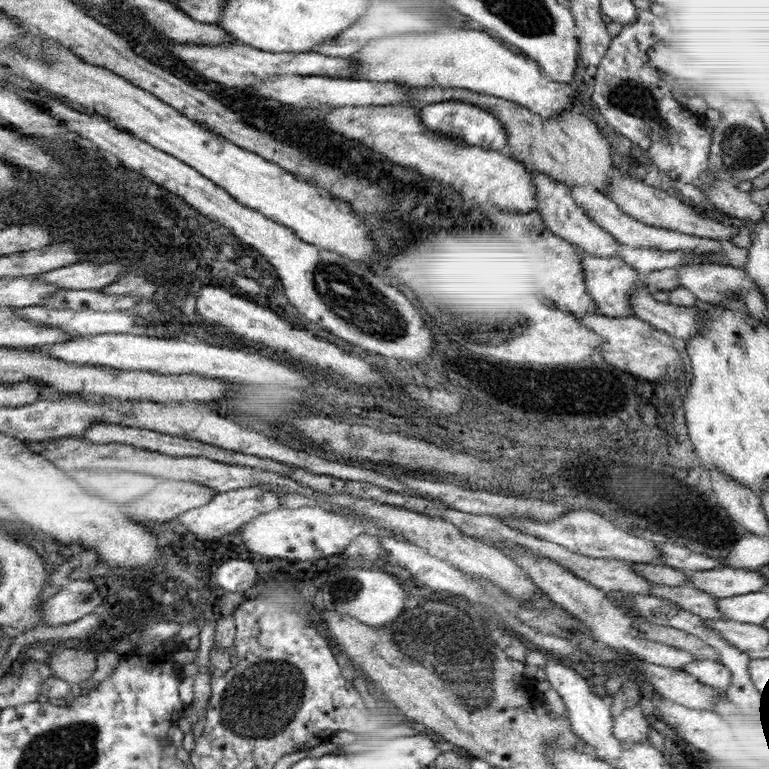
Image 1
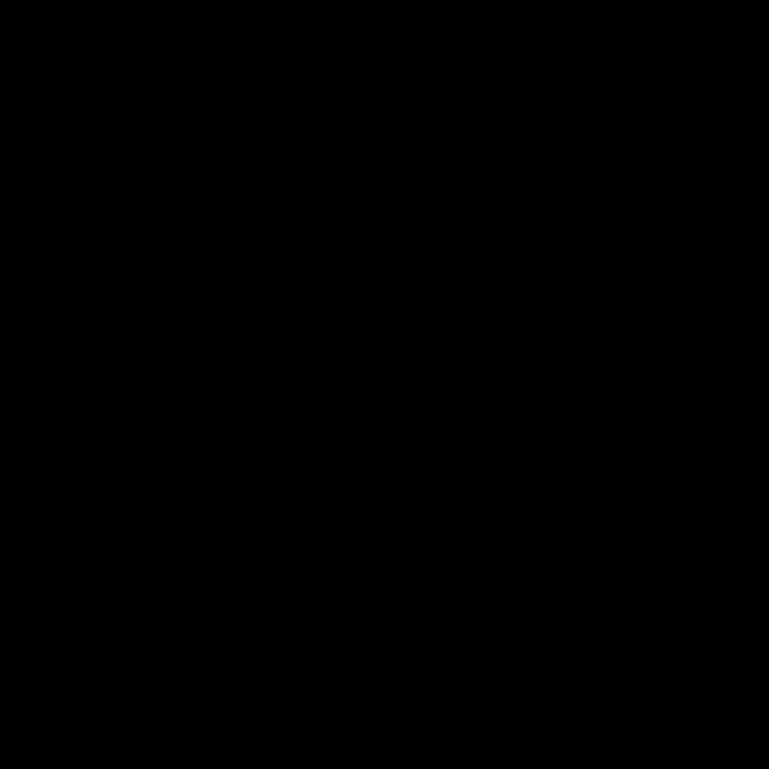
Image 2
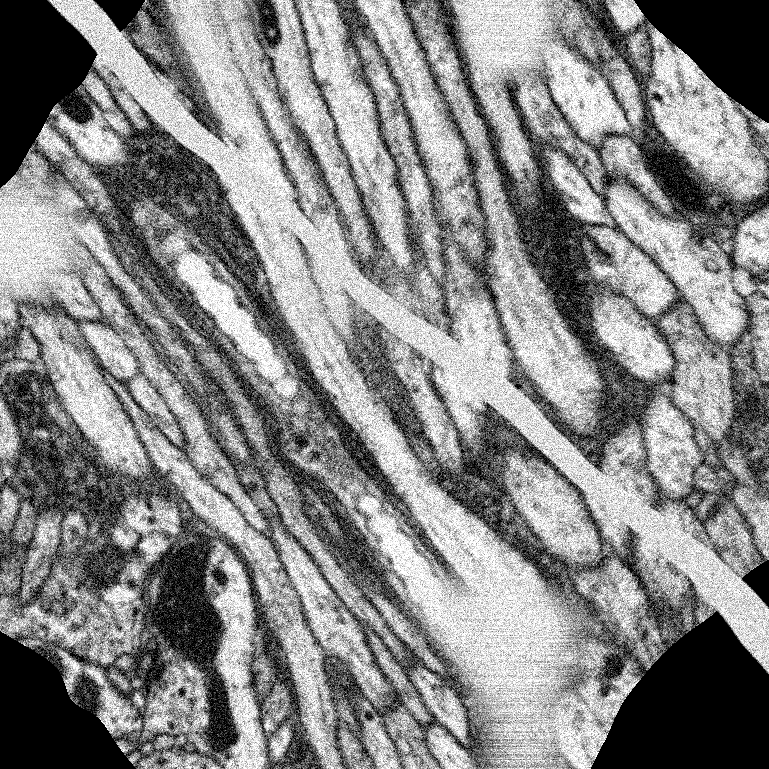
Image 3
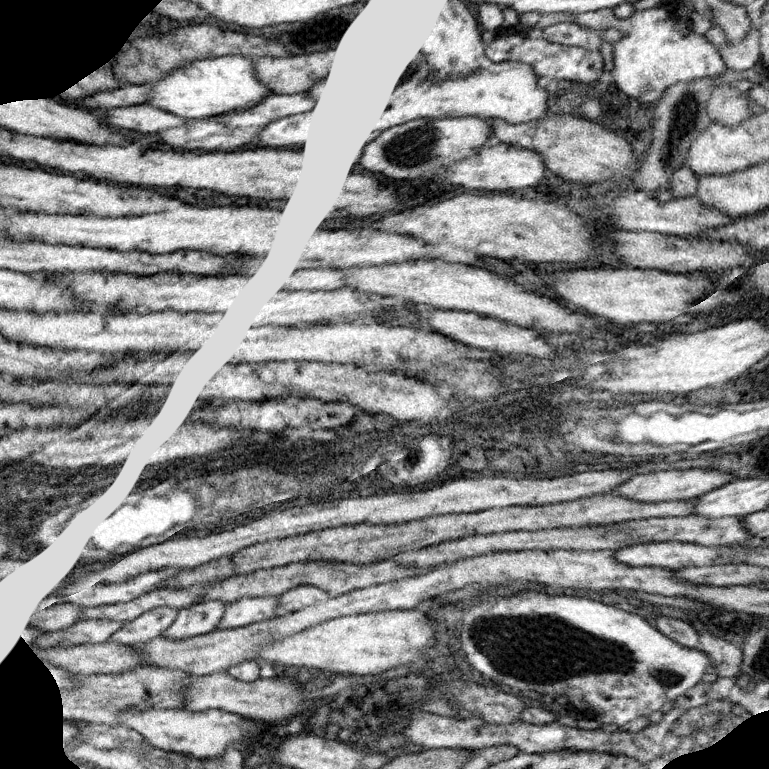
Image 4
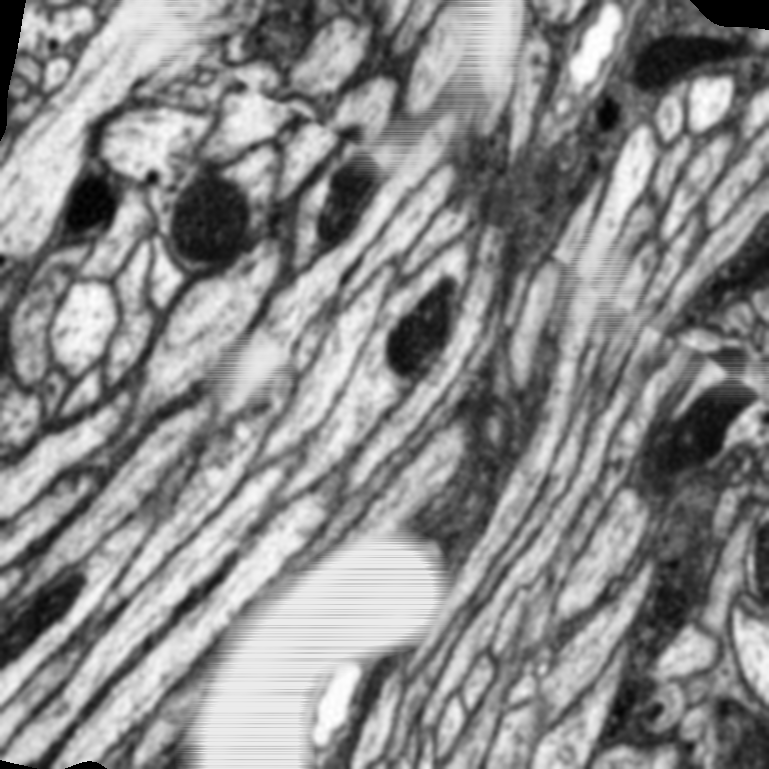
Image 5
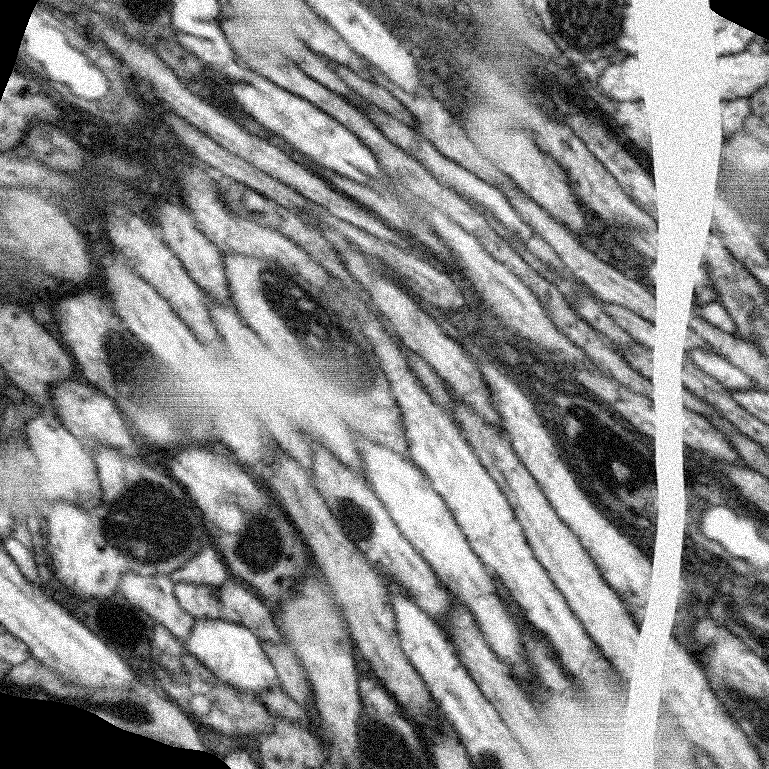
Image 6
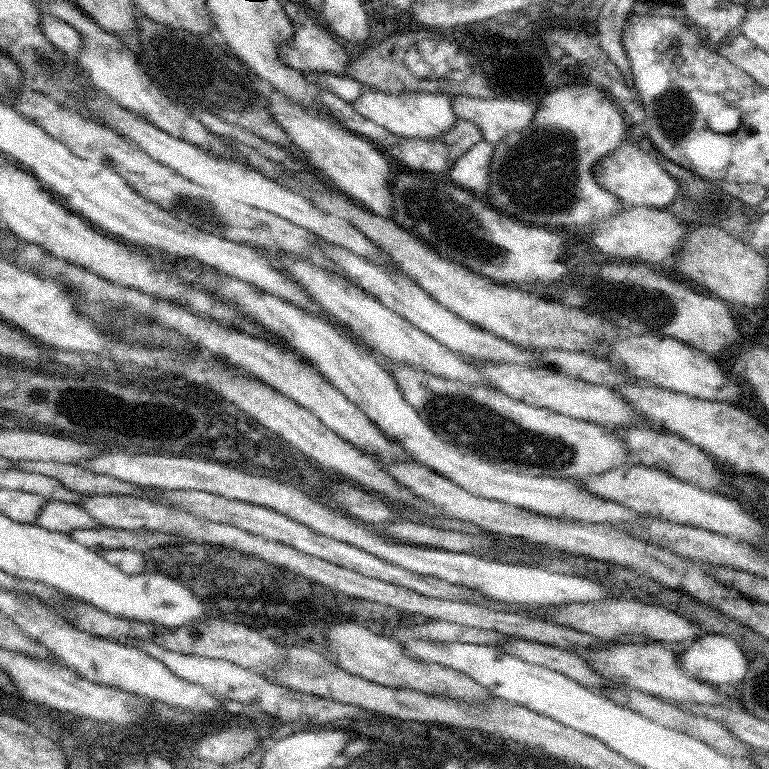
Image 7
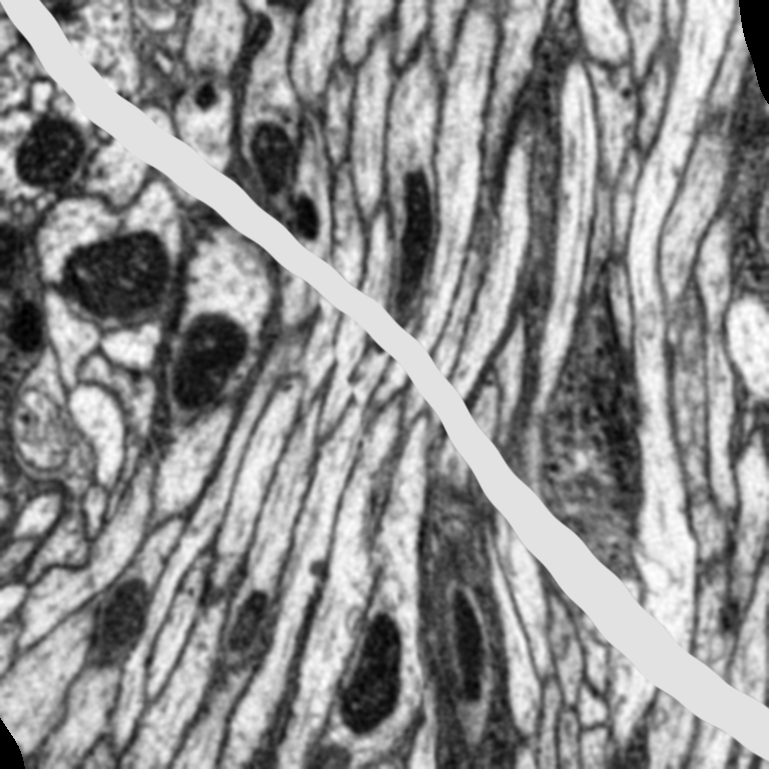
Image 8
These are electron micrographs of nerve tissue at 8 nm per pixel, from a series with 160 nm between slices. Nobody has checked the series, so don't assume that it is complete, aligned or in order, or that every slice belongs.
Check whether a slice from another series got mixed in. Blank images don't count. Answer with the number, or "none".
none

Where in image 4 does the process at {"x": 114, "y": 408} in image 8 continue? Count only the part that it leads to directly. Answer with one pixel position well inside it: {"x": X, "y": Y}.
{"x": 225, "y": 85}

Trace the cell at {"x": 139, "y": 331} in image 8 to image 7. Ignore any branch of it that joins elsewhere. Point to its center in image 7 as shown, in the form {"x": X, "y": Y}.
{"x": 473, "y": 170}

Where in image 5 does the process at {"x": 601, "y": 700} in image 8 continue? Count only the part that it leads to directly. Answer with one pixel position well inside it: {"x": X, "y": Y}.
{"x": 484, "y": 671}

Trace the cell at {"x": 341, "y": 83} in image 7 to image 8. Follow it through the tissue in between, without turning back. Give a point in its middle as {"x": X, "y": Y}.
{"x": 94, "y": 504}

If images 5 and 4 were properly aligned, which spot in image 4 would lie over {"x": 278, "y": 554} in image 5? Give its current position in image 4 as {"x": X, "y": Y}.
{"x": 145, "y": 374}

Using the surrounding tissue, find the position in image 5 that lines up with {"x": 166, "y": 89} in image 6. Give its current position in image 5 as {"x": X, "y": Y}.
{"x": 621, "y": 95}

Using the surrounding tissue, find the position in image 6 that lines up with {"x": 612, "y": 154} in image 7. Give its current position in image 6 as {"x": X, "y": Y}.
{"x": 65, "y": 480}

